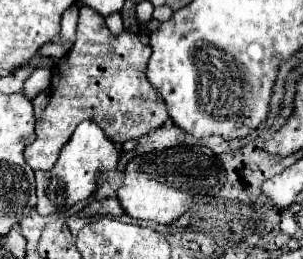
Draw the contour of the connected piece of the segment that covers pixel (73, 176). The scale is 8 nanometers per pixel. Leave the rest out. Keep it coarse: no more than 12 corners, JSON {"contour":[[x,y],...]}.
{"contour":[[81,121],[51,171],[35,171],[37,211],[69,209],[117,165],[117,147]]}

